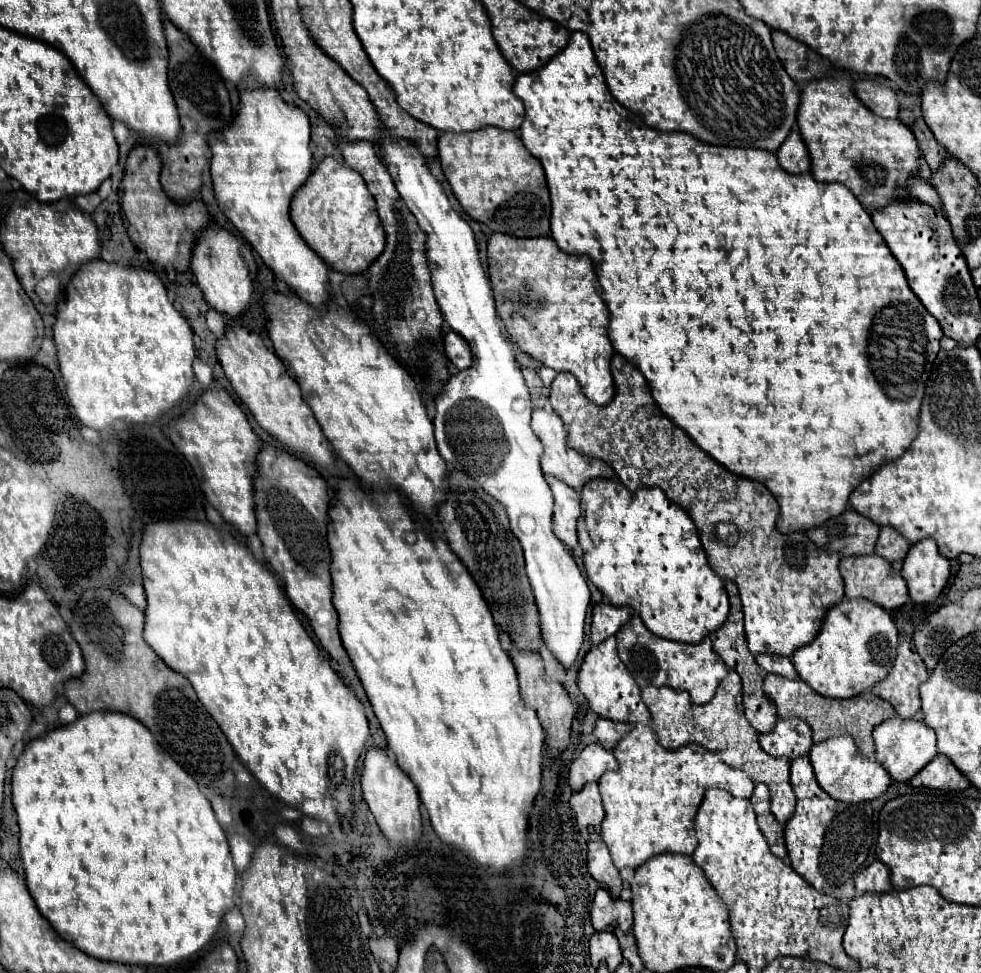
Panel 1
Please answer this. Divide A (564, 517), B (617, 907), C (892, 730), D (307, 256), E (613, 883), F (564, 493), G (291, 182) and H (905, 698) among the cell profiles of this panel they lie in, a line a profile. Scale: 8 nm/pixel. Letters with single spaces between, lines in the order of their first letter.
A F
B
C
D G
E
H

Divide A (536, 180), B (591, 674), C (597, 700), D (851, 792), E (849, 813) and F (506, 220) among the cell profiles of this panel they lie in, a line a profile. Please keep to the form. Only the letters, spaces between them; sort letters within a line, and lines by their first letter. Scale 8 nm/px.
A F
B C
D
E

